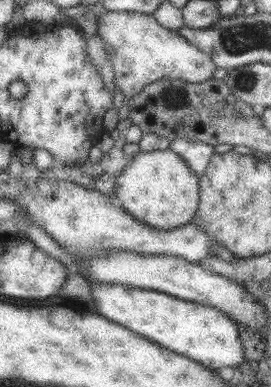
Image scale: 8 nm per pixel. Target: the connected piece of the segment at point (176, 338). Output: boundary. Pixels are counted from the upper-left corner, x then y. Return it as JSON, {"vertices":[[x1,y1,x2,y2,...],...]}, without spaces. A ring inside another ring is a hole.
{"vertices":[[90,278,86,279,92,283,92,293,98,303,98,313,146,336,156,344,178,352,182,356,190,356,192,360,198,360,204,366,216,371,224,366,236,368,246,360,244,341,241,337,242,328,222,309,148,288,102,284]]}

